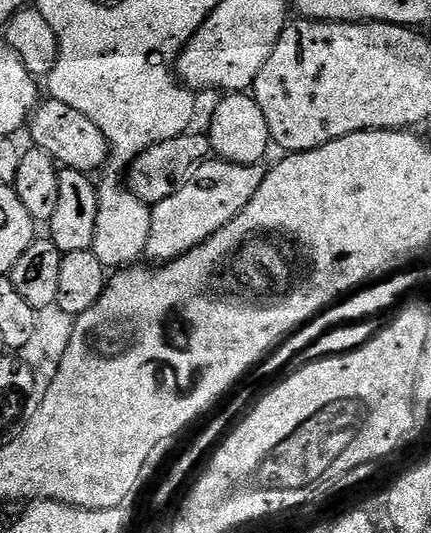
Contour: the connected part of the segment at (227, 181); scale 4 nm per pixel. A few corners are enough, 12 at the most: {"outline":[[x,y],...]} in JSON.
{"outline":[[219,157],[152,207],[160,265],[230,225],[266,174]]}

